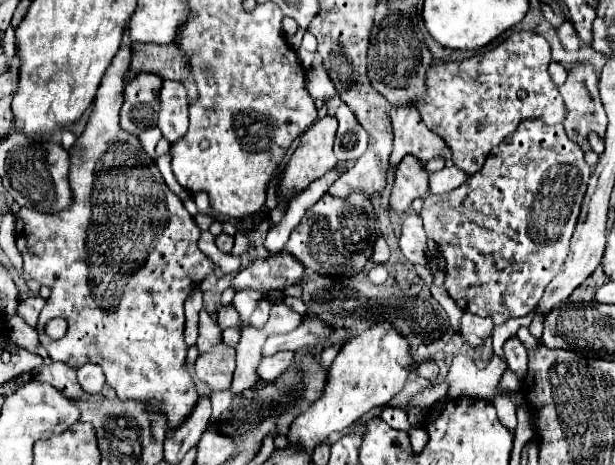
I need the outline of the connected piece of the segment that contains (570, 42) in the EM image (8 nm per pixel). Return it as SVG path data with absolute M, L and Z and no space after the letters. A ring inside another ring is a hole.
M565 21L565 23L557 29L557 37L559 37L559 41L561 41L561 45L563 45L563 49L565 49L567 53L579 51L579 37L577 37L577 33L575 33L575 29L573 29L573 25L571 25L569 21Z

